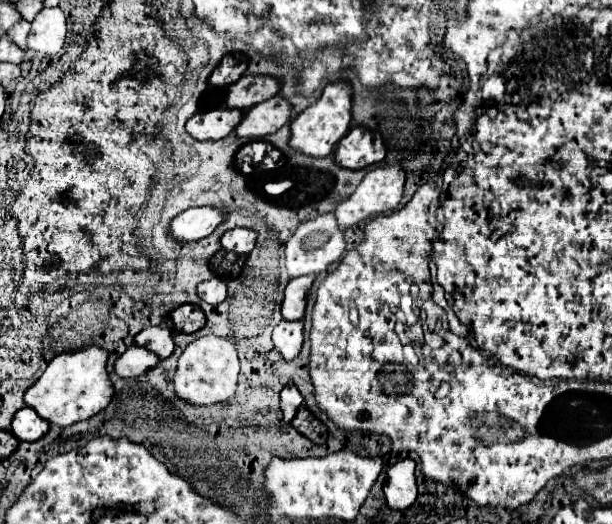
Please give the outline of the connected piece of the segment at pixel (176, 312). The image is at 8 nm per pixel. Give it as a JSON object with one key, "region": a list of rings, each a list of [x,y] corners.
{"region":[[[191,303],[175,307],[167,315],[167,319],[173,323],[173,329],[181,331],[181,333],[195,333],[197,329],[201,329],[205,325],[205,315],[203,315],[201,307],[191,305]]]}

